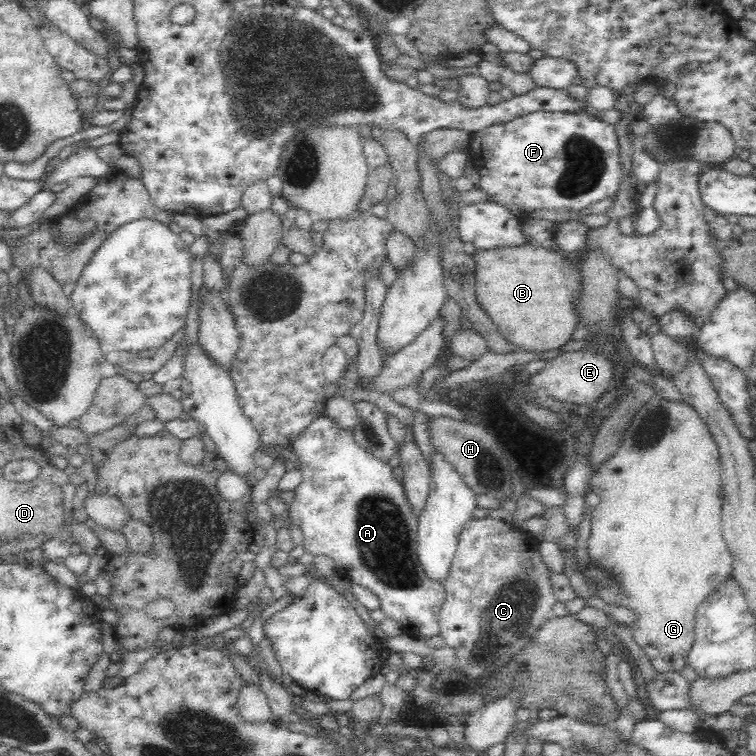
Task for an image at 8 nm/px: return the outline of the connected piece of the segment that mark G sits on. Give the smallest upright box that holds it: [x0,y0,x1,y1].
[587,397,733,672]

